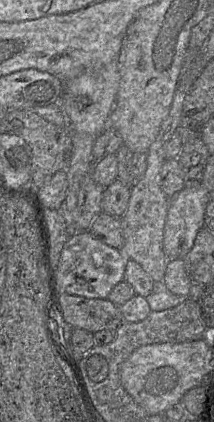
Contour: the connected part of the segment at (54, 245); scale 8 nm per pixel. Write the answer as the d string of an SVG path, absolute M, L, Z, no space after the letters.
M43 209L48 236L48 256L51 266L56 269L61 251L71 236L71 225L67 225L62 209Z

